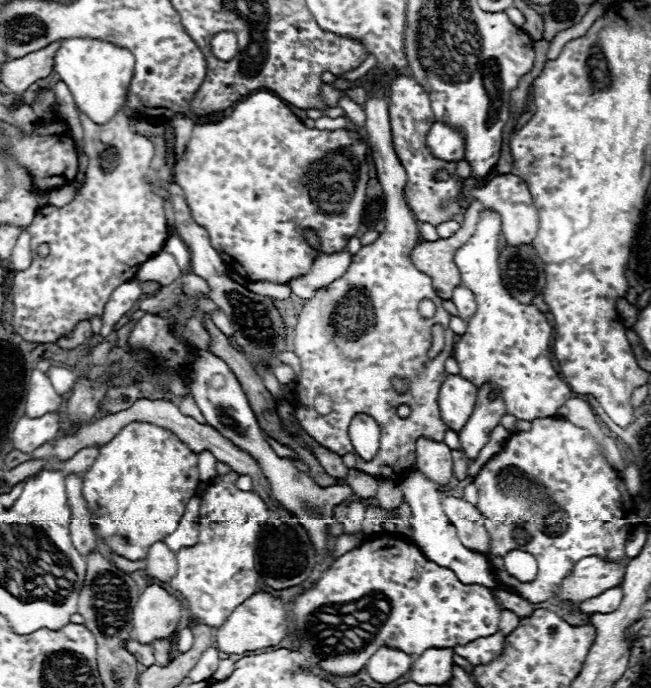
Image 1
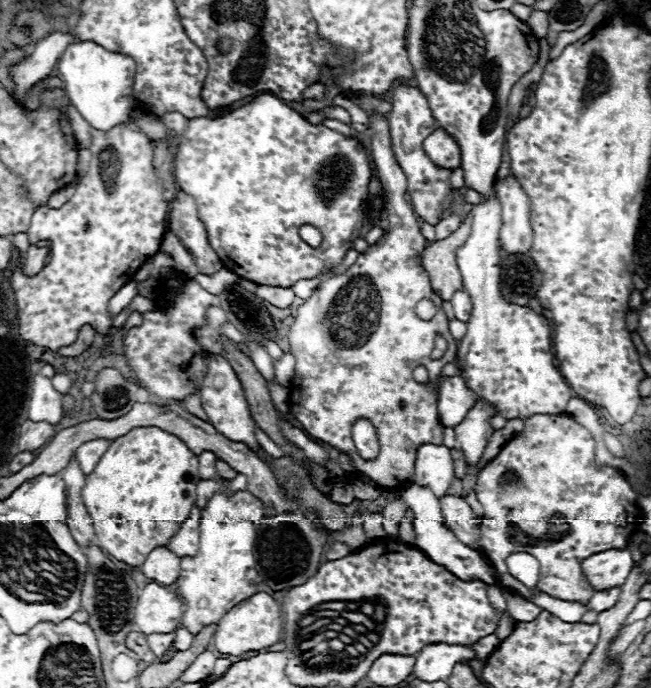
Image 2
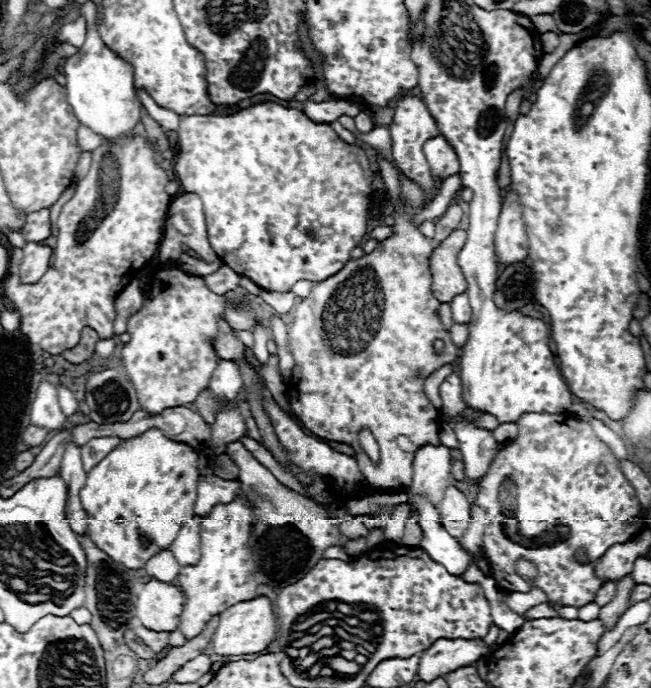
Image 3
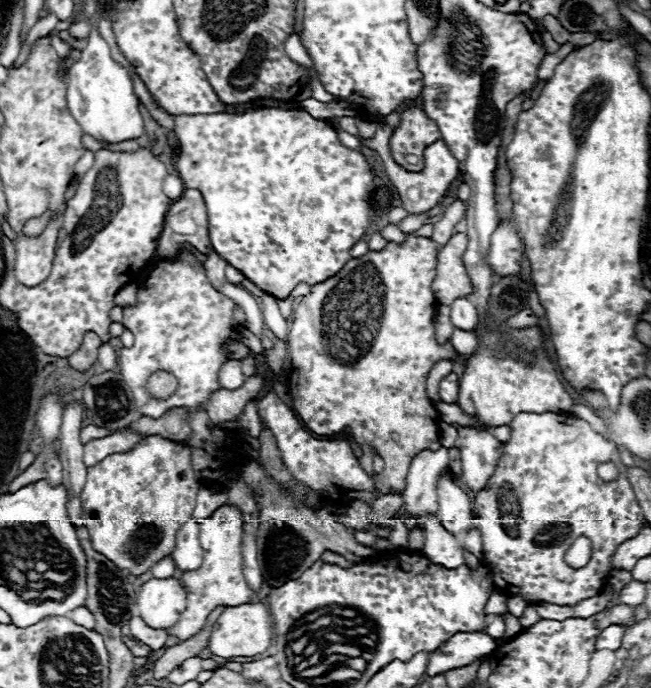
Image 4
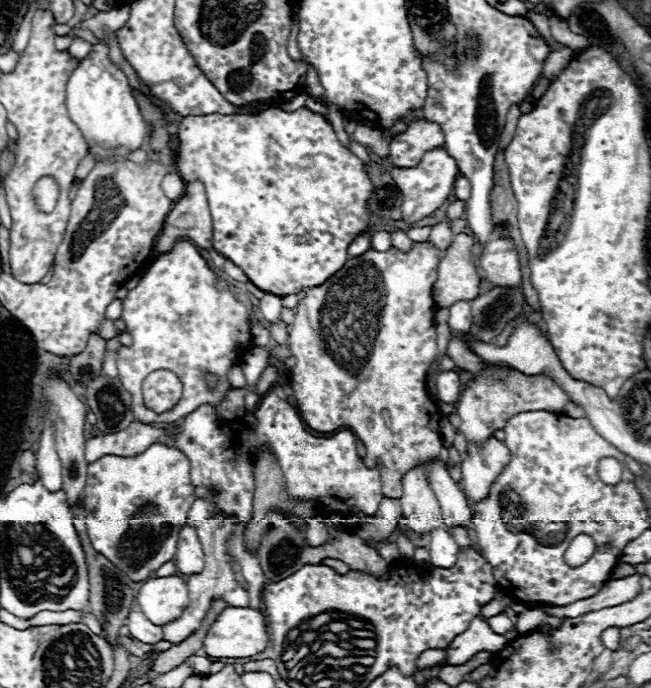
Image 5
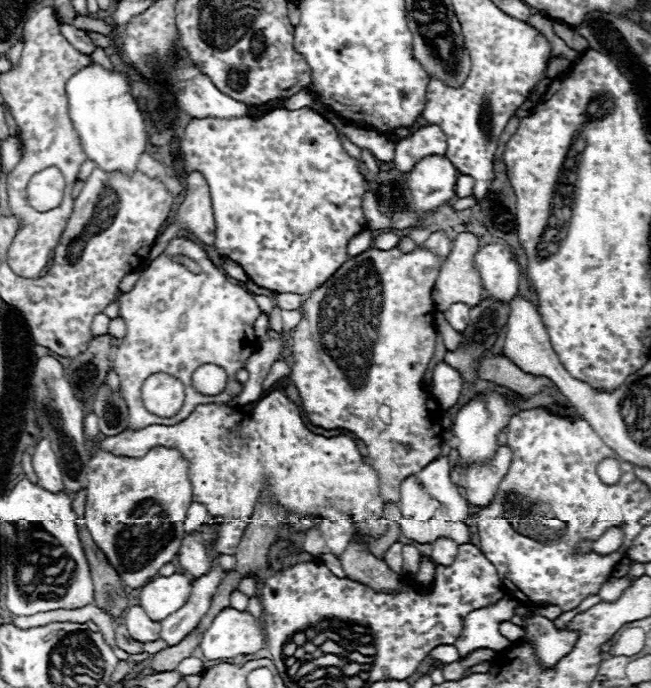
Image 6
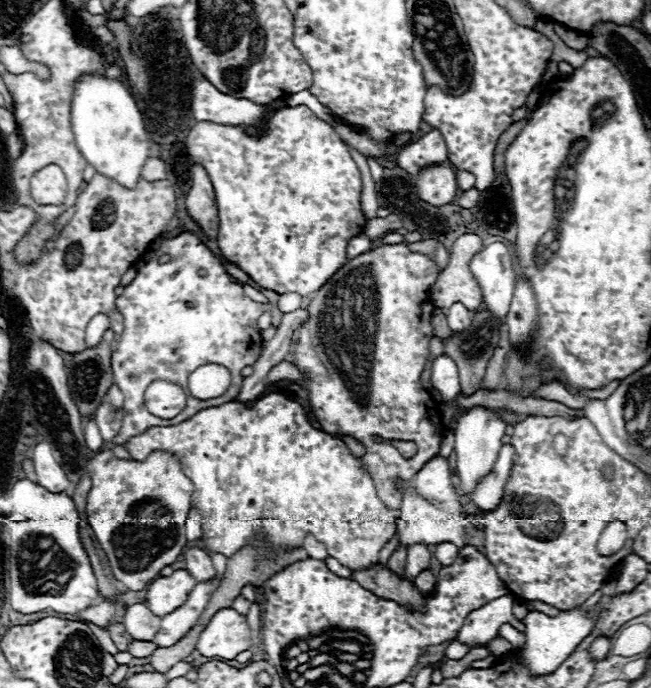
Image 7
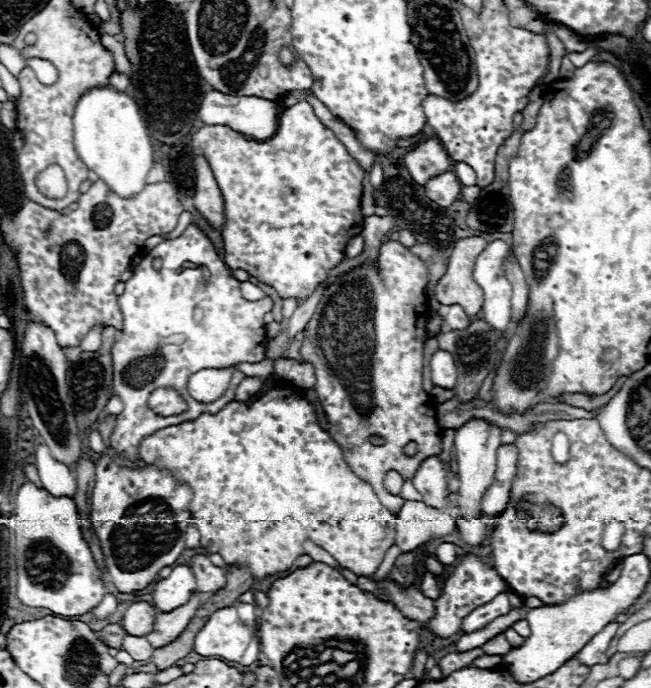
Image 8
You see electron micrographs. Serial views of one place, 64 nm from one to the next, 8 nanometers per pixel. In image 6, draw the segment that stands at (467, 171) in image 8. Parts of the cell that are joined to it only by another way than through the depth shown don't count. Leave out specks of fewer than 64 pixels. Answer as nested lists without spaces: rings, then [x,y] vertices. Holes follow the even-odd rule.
[[[468,174],[458,176],[458,180],[456,180],[456,196],[458,198],[470,196],[470,176]]]

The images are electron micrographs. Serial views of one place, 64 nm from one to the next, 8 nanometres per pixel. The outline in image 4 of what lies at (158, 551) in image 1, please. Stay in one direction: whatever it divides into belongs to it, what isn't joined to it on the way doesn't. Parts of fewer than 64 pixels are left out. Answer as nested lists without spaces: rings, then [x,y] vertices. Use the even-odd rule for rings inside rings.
[[[164,558],[156,566],[152,566],[150,572],[152,572],[154,578],[172,578],[172,576],[178,574],[178,568],[176,568],[176,564],[174,564],[172,558]]]

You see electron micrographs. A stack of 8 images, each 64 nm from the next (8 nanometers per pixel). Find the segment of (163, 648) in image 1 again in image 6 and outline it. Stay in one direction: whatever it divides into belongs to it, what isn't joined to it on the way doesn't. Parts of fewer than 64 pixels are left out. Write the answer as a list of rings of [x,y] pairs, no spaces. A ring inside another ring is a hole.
[[[130,606],[126,610],[124,624],[130,632],[130,638],[138,642],[154,642],[160,638],[160,622],[150,620],[142,606]]]

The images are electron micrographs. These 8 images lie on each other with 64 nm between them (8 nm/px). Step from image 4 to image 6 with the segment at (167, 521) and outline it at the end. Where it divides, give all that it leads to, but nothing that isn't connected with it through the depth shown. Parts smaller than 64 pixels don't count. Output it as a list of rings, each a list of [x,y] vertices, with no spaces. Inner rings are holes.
[[[156,446],[142,458],[96,452],[86,472],[86,526],[124,584],[140,588],[180,552],[182,524],[192,504],[188,462],[178,450]]]

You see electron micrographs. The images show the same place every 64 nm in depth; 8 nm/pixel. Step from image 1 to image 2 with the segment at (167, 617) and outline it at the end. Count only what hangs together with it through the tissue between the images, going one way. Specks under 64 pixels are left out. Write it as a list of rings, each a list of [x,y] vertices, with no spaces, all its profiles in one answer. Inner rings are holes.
[[[150,582],[142,588],[134,622],[142,634],[168,634],[180,626],[182,618],[182,598],[178,592],[162,586],[158,582]]]

